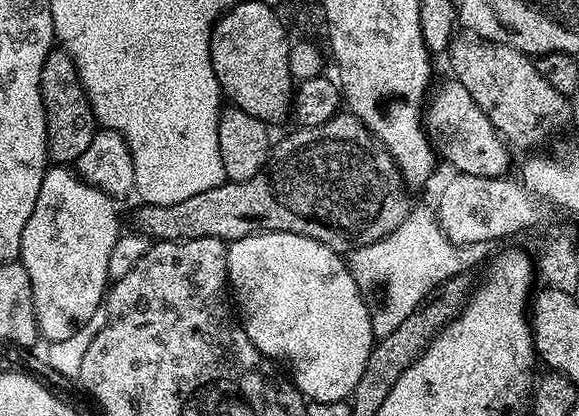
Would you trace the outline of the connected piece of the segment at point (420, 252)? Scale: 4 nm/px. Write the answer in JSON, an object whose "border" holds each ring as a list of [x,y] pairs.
{"border":[[[417,203],[410,209],[407,219],[378,243],[357,247],[346,255],[349,273],[362,291],[383,288],[383,310],[372,315],[372,332],[376,339],[387,337],[416,312],[446,280],[468,273],[477,264],[484,265],[500,251],[496,240],[465,244],[451,243],[438,221],[436,207]]]}

